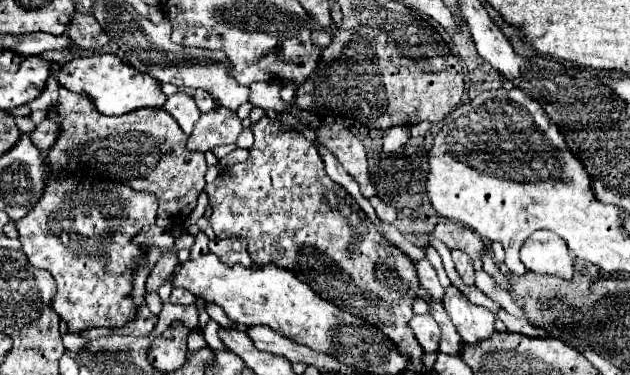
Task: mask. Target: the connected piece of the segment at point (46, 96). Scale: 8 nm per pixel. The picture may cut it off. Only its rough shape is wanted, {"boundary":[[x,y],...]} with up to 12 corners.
{"boundary":[[56,67],[46,79],[44,91],[28,107],[48,111],[58,101]]}

